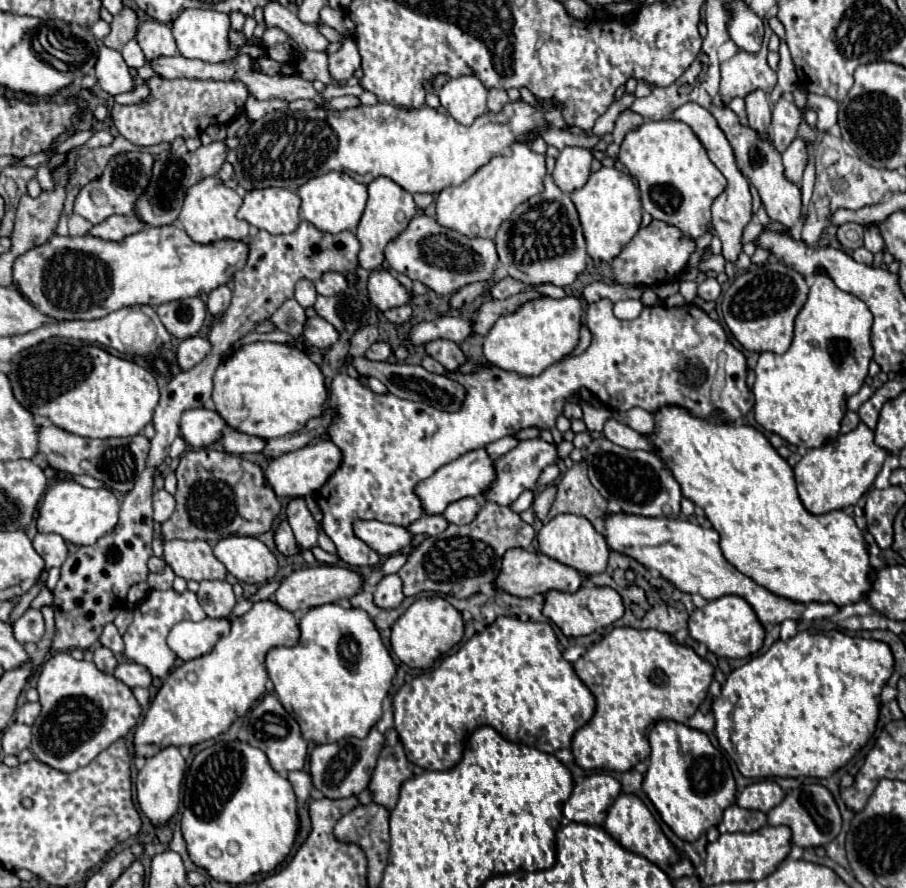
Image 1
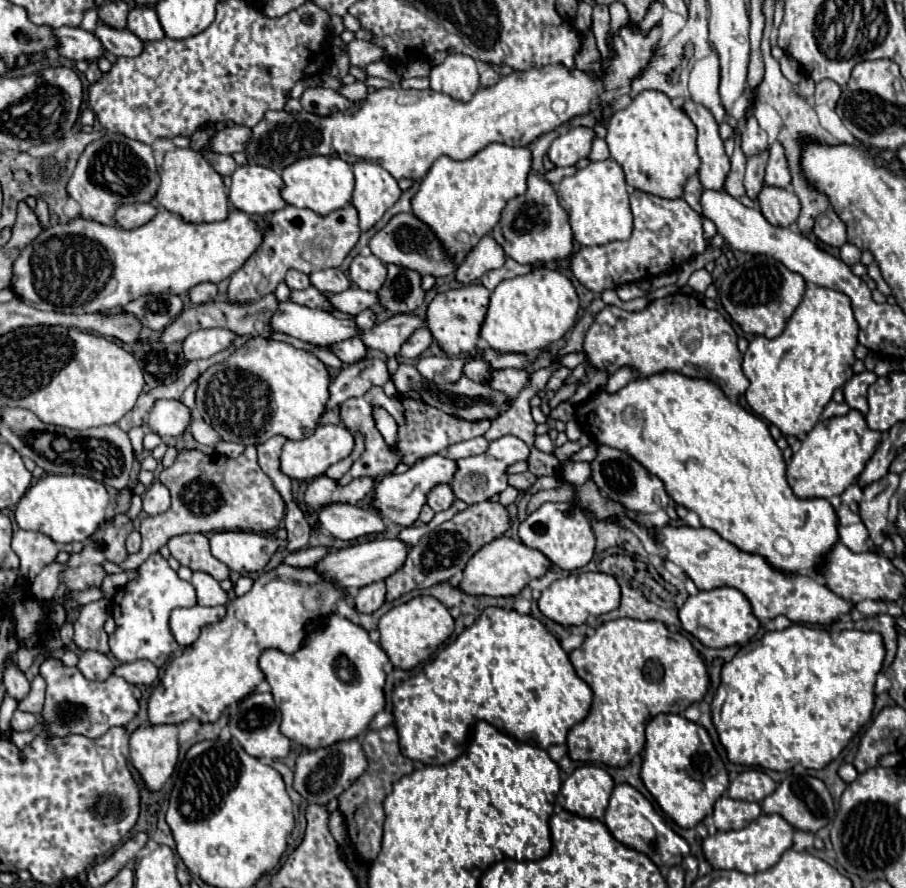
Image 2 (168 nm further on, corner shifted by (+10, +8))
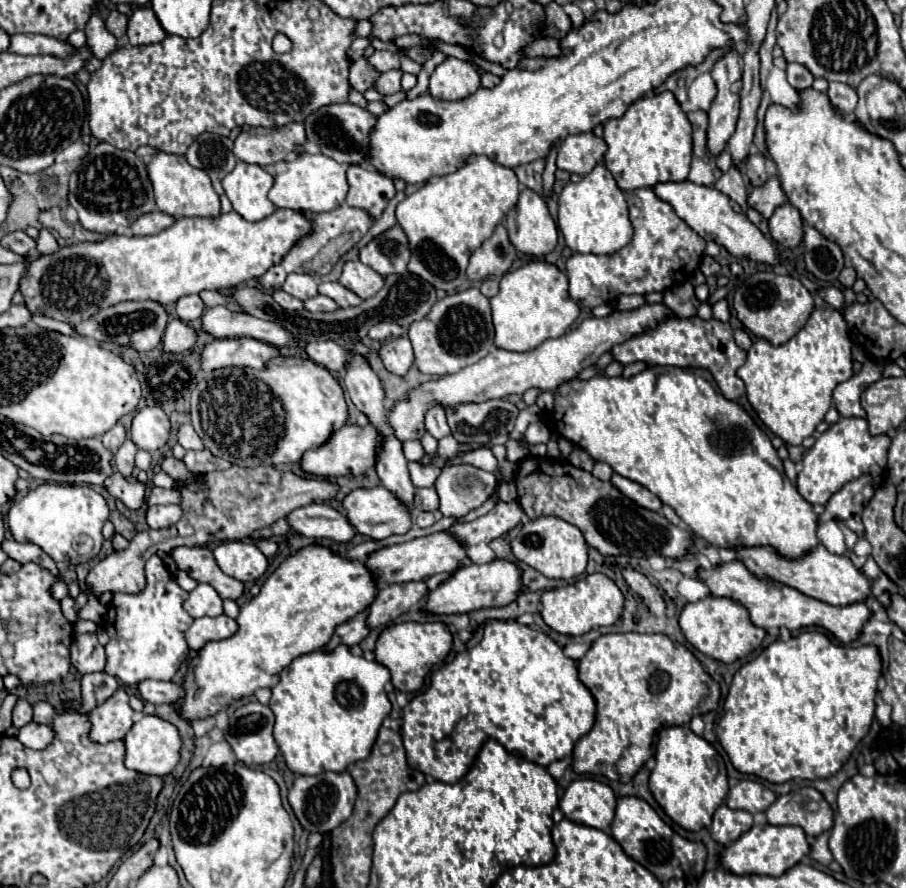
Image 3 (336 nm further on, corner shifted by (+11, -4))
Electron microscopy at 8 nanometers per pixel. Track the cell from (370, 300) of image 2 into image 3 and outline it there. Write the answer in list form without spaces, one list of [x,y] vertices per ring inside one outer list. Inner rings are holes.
[[[316,295],[316,297],[304,301],[304,309],[312,311],[312,313],[318,313],[318,311],[336,311],[338,305],[330,297],[326,297],[326,295]]]

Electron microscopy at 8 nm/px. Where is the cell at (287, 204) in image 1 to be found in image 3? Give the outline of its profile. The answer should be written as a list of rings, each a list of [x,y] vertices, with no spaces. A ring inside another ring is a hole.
[[[238,161],[234,171],[222,179],[226,197],[230,199],[236,213],[246,221],[260,221],[276,211],[268,199],[268,191],[274,185],[274,177],[260,165]]]

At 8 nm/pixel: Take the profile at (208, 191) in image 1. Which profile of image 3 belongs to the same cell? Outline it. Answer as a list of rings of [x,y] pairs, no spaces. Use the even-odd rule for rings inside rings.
[[[156,151],[148,163],[148,177],[154,187],[156,205],[162,213],[172,217],[218,217],[220,215],[220,199],[214,191],[210,177],[202,171],[192,167],[184,155]]]

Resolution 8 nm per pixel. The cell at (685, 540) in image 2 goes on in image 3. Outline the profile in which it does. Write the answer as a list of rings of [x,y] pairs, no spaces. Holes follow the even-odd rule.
[[[730,561],[720,567],[714,567],[714,569],[702,569],[700,579],[710,587],[712,595],[728,597],[728,599],[742,603],[748,609],[752,623],[762,629],[786,625],[786,629],[794,631],[800,627],[818,625],[818,627],[824,627],[826,631],[830,631],[832,635],[836,635],[842,643],[852,643],[854,639],[858,639],[864,623],[872,615],[872,611],[868,609],[868,605],[864,601],[844,605],[844,607],[834,607],[834,605],[818,601],[814,597],[808,597],[788,585],[780,585],[774,581],[760,581],[760,579],[752,577],[752,573],[748,573],[748,569],[740,561]]]

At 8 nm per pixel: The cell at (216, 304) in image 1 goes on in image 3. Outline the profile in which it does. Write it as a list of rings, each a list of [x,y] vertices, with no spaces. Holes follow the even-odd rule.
[[[184,295],[176,301],[176,313],[184,323],[200,319],[202,311],[204,311],[204,303],[198,295]]]

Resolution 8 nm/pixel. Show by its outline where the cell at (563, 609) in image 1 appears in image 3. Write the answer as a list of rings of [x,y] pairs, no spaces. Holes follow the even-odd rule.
[[[590,573],[588,579],[578,579],[560,589],[542,593],[542,619],[558,633],[584,635],[594,627],[614,625],[624,609],[624,595],[616,583],[604,573]]]

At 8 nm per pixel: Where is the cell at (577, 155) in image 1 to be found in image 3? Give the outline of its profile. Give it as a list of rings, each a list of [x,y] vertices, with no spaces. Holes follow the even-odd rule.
[[[594,133],[568,135],[558,149],[558,169],[574,175],[588,175],[606,153],[606,141]]]

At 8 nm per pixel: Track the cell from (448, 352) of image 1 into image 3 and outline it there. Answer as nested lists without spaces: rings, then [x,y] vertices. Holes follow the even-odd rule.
[[[398,337],[398,339],[386,341],[378,349],[378,355],[380,355],[384,367],[394,375],[406,375],[414,363],[414,353],[412,353],[412,345],[410,345],[408,337]]]

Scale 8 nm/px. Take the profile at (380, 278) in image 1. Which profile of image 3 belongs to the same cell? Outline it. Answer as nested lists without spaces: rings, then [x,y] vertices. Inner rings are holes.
[[[346,261],[338,281],[354,291],[360,299],[374,297],[384,285],[384,277],[360,261]]]

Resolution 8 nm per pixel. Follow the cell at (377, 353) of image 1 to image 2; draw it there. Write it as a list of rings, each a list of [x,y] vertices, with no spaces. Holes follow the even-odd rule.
[[[359,337],[345,339],[345,341],[337,343],[337,345],[333,345],[331,349],[333,349],[333,353],[335,353],[345,365],[355,363],[355,361],[361,361],[361,359],[365,359],[365,355],[367,355],[367,347],[365,347],[365,343],[363,343]]]

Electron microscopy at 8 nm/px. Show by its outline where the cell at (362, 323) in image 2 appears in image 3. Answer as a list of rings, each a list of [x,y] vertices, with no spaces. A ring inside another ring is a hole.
[[[378,323],[370,329],[368,333],[372,339],[378,339],[378,341],[384,341],[384,339],[390,339],[390,337],[402,337],[406,335],[406,329],[396,325],[396,323]]]

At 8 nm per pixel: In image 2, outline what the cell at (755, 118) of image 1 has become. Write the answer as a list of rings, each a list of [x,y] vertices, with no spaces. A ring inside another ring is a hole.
[[[749,115],[747,123],[745,123],[745,131],[741,133],[741,149],[743,149],[743,153],[745,155],[755,155],[755,153],[761,153],[767,147],[769,147],[767,133],[759,127],[757,119],[753,115]]]

